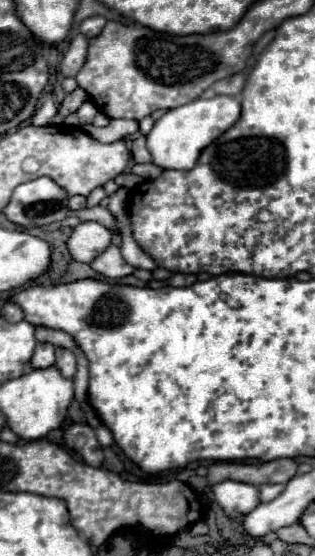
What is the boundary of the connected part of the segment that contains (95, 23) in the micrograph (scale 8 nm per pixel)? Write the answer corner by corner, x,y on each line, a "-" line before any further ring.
93,16
93,18
83,20
81,26
79,26
79,30
81,30
81,34
83,34
87,40
93,40
93,38
97,38
97,36
101,34
105,22
107,22
107,20
101,18
101,16

